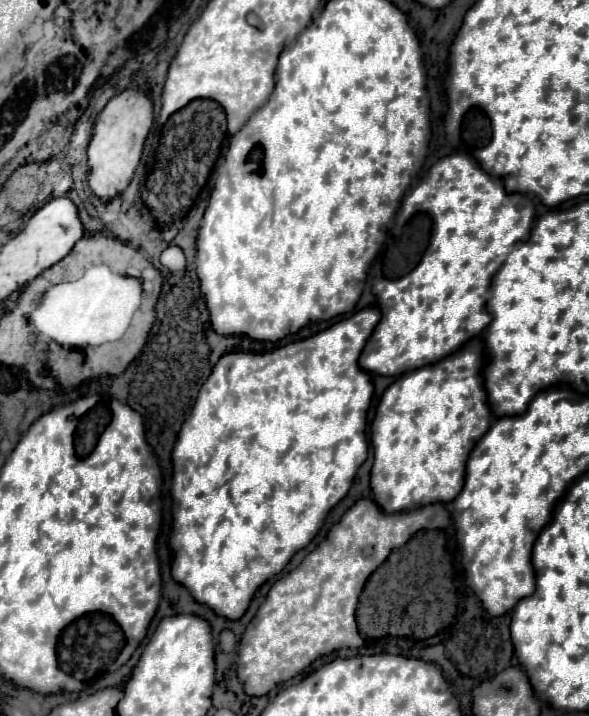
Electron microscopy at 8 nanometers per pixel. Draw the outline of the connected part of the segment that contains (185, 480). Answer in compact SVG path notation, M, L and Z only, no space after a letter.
M367 306L355 312L353 316L339 320L335 326L327 330L321 330L297 342L287 342L269 352L227 352L221 356L221 362L217 362L217 366L213 368L213 374L207 378L205 386L201 386L201 394L197 396L193 412L183 422L175 448L173 448L173 472L175 474L173 474L171 494L173 494L175 506L173 506L171 548L175 552L175 558L171 564L171 574L179 584L187 586L199 602L211 606L217 614L229 620L241 618L249 606L249 600L257 592L257 588L269 578L273 578L275 574L279 574L287 566L291 556L297 550L305 548L315 538L329 510L349 492L351 482L369 452L365 430L367 430L367 410L371 406L371 398L375 392L371 374L365 374L365 370L357 366L357 358L367 338L371 336L373 328L377 326L379 318L381 318L381 310L377 306Z

